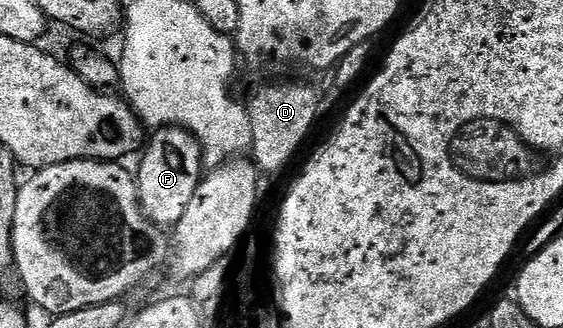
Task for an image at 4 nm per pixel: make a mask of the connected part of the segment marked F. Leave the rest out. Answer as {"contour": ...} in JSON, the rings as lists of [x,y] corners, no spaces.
{"contour":[[[167,125],[157,128],[151,135],[154,136],[145,140],[141,152],[142,164],[136,170],[138,201],[143,215],[150,222],[158,228],[170,229],[183,217],[188,203],[204,178],[202,147],[183,127]]]}

